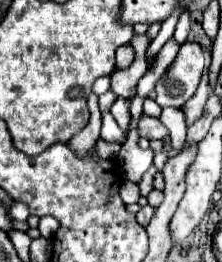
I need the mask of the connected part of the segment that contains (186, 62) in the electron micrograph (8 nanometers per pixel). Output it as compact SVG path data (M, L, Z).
M196 42L180 44L176 60L156 82L158 106L182 108L188 98L194 96L204 72L204 52Z

